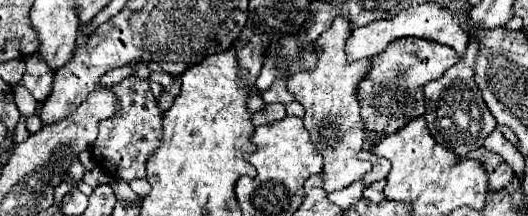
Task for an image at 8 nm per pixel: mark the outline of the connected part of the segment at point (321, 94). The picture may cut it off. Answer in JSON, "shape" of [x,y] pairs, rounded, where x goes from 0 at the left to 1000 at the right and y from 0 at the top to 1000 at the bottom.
{"shape":[[[634,79],[627,125],[600,181],[597,208],[600,301],[593,319],[559,338],[551,366],[544,366],[544,412],[559,440],[559,468],[578,495],[578,542],[574,542],[578,597],[585,606],[589,653],[616,736],[612,875],[619,894],[650,875],[672,829],[684,829],[695,792],[703,792],[699,745],[676,736],[676,708],[688,699],[695,644],[695,597],[688,588],[688,542],[680,523],[684,477],[676,449],[676,394],[703,329],[703,273],[699,264],[684,282],[657,273],[653,199],[665,144],[669,125],[657,106],[657,88]]]}

